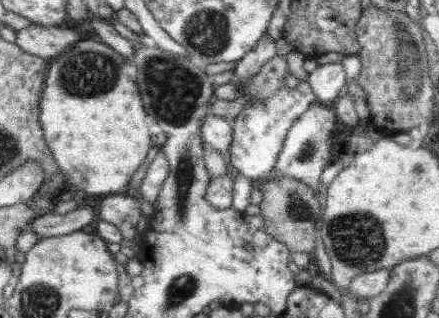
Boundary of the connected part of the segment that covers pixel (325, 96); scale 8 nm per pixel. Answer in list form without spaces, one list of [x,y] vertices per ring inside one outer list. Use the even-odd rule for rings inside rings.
[[[341,63],[318,65],[309,75],[309,86],[316,99],[326,107],[334,105],[345,89],[345,68]]]

